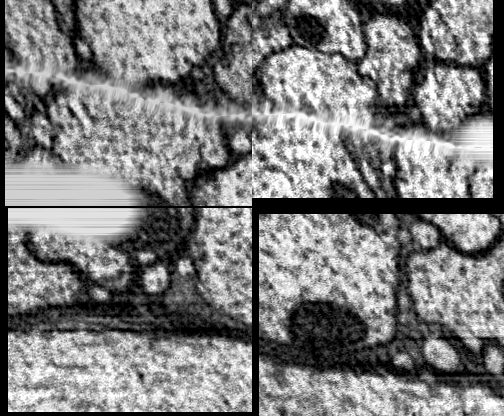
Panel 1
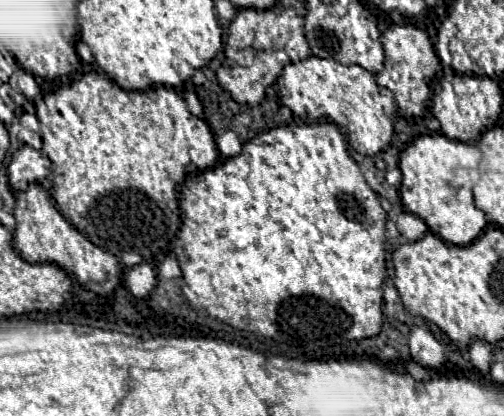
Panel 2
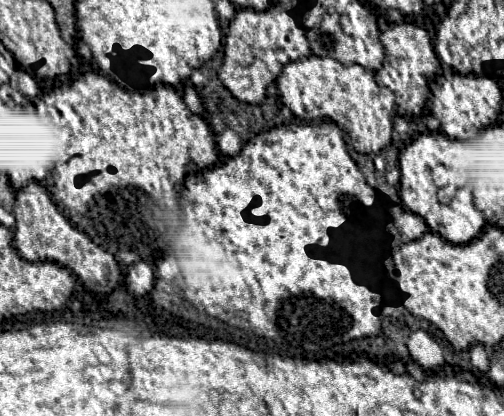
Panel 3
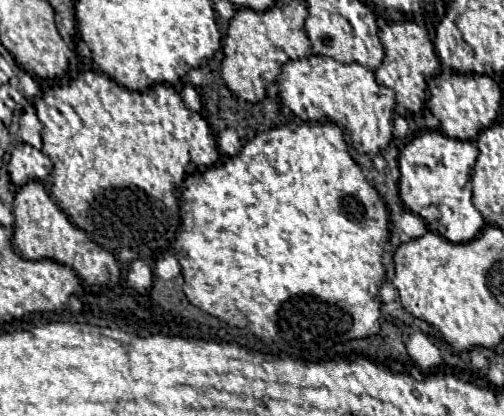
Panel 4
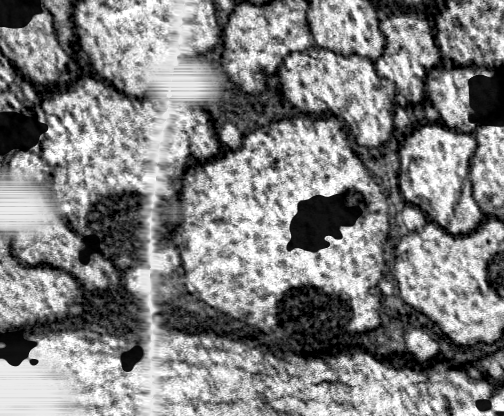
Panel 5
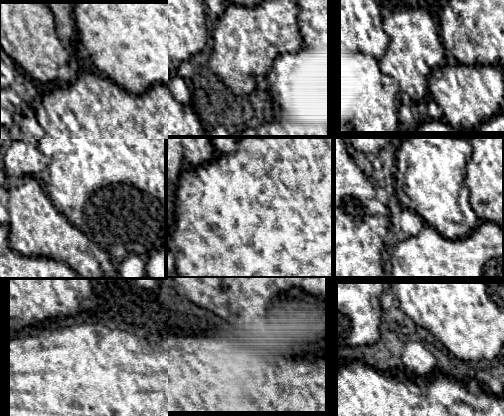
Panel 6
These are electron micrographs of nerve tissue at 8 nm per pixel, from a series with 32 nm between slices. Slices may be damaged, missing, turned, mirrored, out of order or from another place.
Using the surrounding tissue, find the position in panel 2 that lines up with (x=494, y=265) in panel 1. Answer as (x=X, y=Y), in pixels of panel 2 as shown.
(x=481, y=258)

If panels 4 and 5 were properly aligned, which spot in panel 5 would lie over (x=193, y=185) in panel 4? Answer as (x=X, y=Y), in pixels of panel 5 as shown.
(x=194, y=178)

